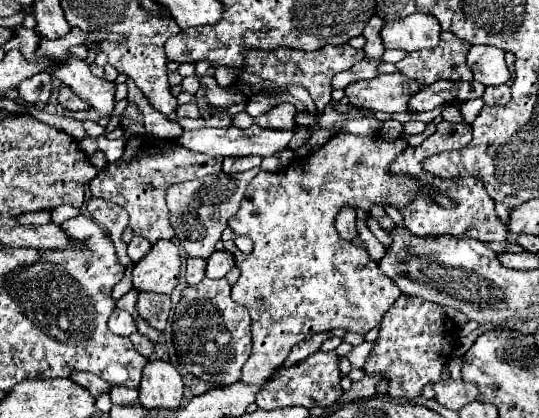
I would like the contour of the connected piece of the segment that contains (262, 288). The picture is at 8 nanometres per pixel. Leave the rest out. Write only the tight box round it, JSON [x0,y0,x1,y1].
[224,132,422,384]

